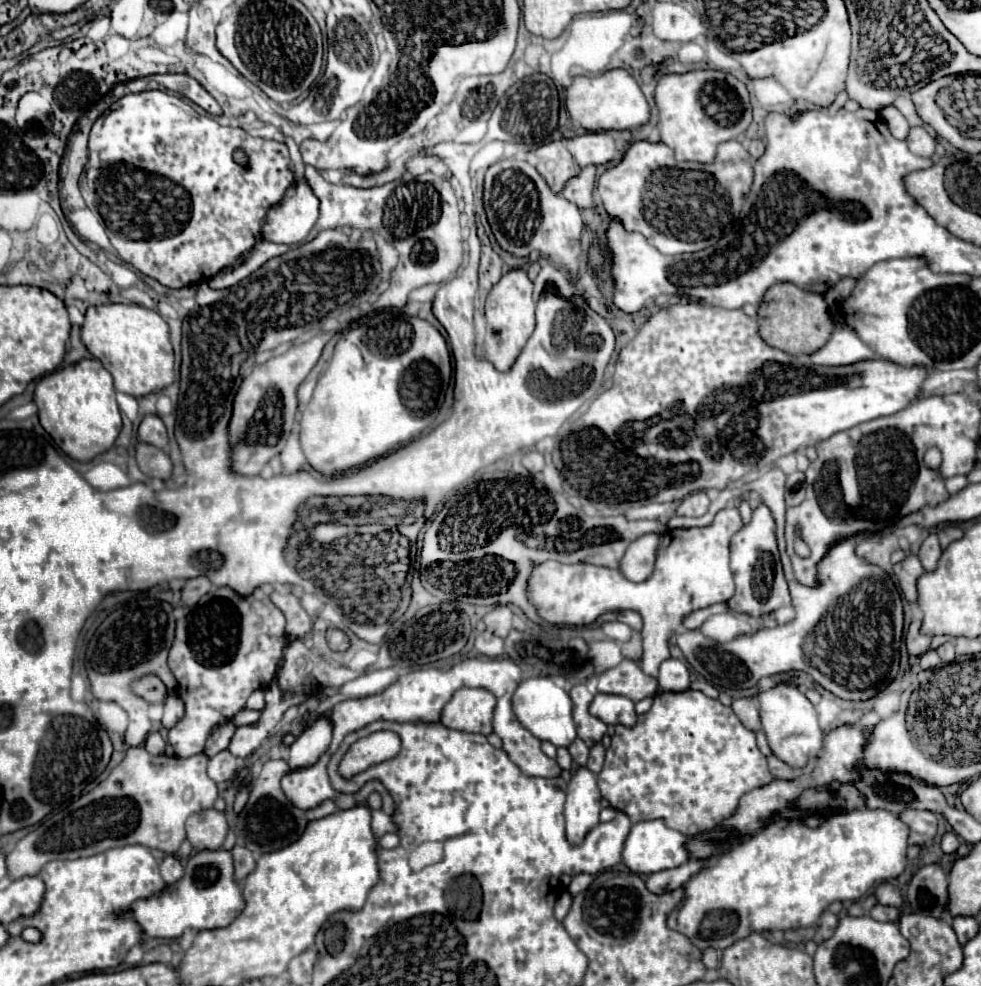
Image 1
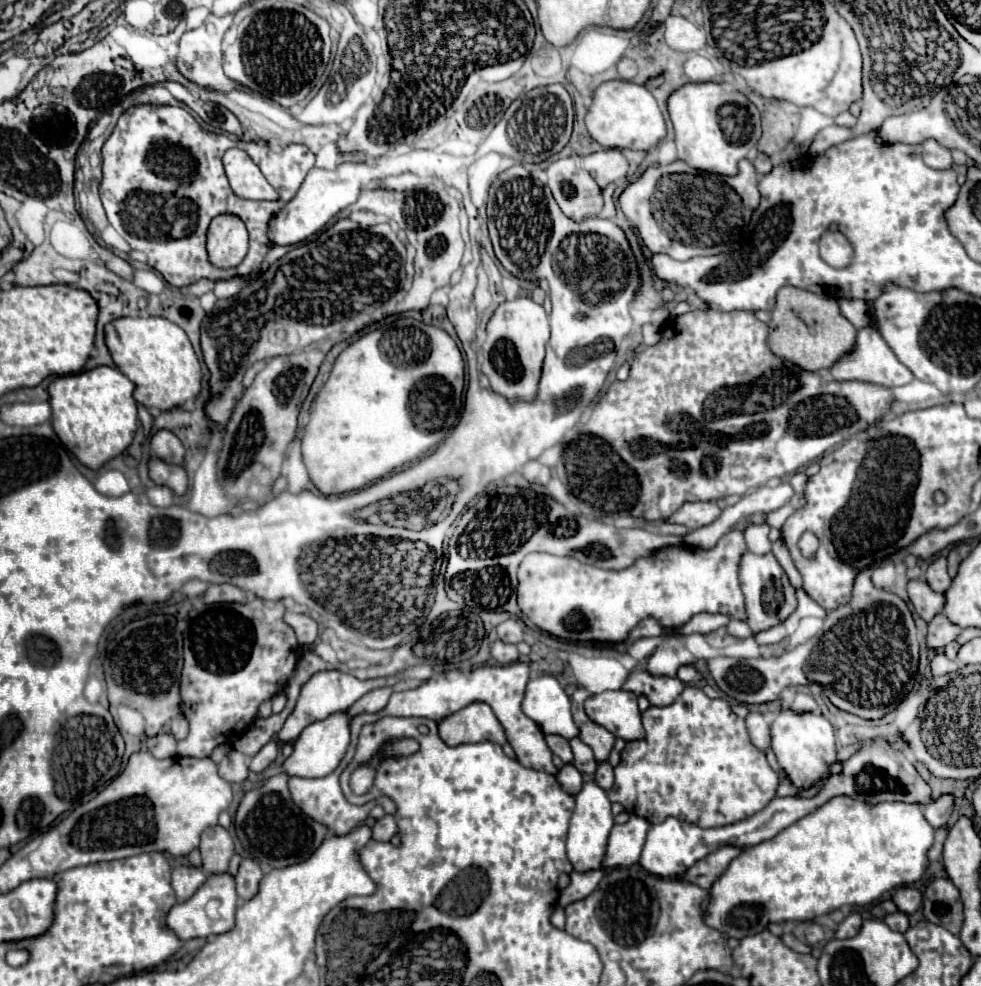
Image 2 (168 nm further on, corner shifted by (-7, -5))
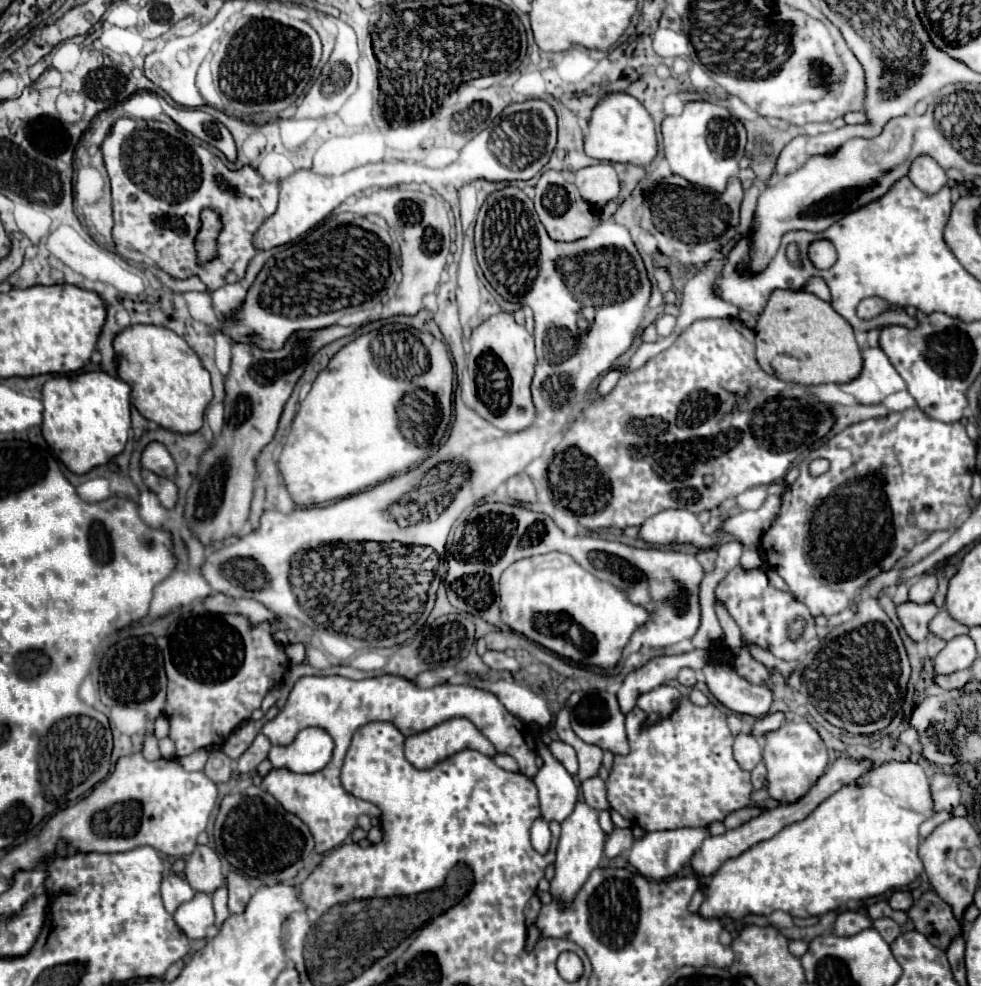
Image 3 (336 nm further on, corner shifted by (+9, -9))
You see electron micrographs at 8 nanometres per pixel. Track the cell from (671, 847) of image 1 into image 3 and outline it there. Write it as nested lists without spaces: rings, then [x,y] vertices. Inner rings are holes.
[[[680,828],[680,830],[656,830],[656,832],[646,832],[642,838],[634,840],[630,854],[628,854],[628,862],[646,878],[650,880],[660,880],[660,878],[668,878],[678,874],[684,864],[692,858],[692,854],[700,848],[700,842],[704,838],[708,838],[710,832],[708,830],[700,830],[700,828]]]

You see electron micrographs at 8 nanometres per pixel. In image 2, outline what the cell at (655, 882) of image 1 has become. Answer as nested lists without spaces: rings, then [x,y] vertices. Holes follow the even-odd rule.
[[[722,846],[720,850],[708,854],[706,858],[702,858],[700,862],[696,862],[696,866],[688,868],[684,874],[684,880],[698,884],[700,888],[710,888],[714,884],[714,880],[718,876],[722,876],[722,872],[728,868],[728,864],[742,852],[742,848],[738,846]]]

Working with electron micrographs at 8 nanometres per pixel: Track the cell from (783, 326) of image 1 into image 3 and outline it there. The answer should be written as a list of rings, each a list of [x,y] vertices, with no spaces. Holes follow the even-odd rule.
[[[774,290],[756,324],[756,358],[766,374],[802,386],[850,382],[862,370],[852,326],[828,304],[808,292]]]

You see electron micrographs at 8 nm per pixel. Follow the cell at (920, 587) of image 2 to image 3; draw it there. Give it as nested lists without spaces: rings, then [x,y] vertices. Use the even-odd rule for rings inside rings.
[[[904,602],[898,606],[898,618],[906,630],[906,634],[912,640],[924,640],[928,636],[928,622],[936,616],[938,608],[934,602],[916,604],[916,602]]]

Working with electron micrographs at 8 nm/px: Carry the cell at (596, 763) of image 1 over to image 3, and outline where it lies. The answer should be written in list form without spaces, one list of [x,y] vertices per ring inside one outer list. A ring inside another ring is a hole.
[[[598,776],[588,778],[582,782],[582,798],[586,800],[586,804],[594,810],[610,810],[608,800],[606,800],[606,784],[604,780],[600,780]]]

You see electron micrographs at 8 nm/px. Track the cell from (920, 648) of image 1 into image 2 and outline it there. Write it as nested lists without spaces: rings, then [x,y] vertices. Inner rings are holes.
[[[938,614],[930,624],[928,624],[928,646],[930,648],[944,648],[952,640],[960,636],[962,628],[958,624],[952,624],[946,614]]]

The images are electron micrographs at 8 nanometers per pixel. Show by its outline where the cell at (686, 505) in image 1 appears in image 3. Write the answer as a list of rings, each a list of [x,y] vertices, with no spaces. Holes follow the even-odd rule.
[[[662,510],[648,518],[640,528],[640,538],[650,544],[694,544],[696,548],[714,548],[718,540],[710,540],[702,532],[702,522],[688,510]]]

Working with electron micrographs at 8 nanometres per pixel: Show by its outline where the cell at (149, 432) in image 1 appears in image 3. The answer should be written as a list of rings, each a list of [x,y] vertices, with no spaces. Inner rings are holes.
[[[150,442],[144,452],[142,452],[142,460],[140,460],[142,468],[164,476],[164,478],[174,478],[176,474],[176,464],[168,452],[168,448],[162,442]]]

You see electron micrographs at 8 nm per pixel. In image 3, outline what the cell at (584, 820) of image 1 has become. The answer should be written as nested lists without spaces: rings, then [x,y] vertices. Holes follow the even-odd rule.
[[[578,802],[576,810],[562,822],[562,832],[556,848],[556,862],[554,862],[554,878],[550,882],[550,894],[560,898],[562,902],[570,902],[576,892],[582,888],[590,872],[600,864],[602,850],[604,850],[606,834],[598,824],[598,814],[586,802]]]

